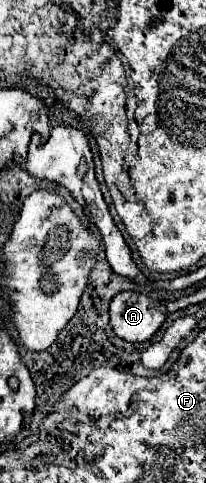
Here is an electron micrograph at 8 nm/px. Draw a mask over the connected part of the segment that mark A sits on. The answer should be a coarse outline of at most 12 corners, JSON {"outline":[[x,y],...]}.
{"outline":[[118,292],[110,326],[128,342],[150,340],[168,310],[140,292]]}

